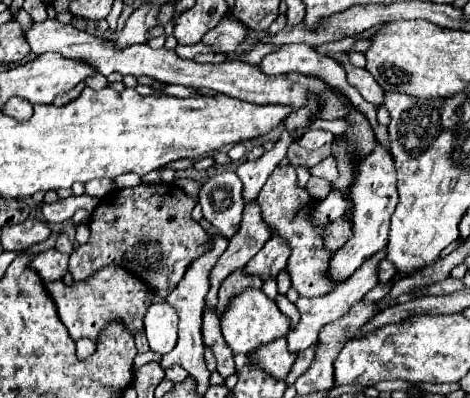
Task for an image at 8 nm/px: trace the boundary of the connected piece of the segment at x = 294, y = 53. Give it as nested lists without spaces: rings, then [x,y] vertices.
[[[283,45],[279,51],[267,55],[263,61],[261,61],[261,71],[267,73],[267,75],[285,75],[285,73],[299,73],[299,75],[313,75],[313,77],[319,77],[321,81],[325,81],[327,85],[335,87],[335,89],[341,89],[341,91],[349,98],[351,103],[363,113],[370,122],[370,125],[375,132],[375,137],[379,139],[379,142],[387,149],[390,149],[390,140],[388,129],[385,126],[379,125],[377,121],[377,108],[371,103],[363,99],[357,89],[347,82],[347,73],[345,73],[345,67],[331,59],[331,57],[323,57],[319,55],[313,47],[309,45]]]

